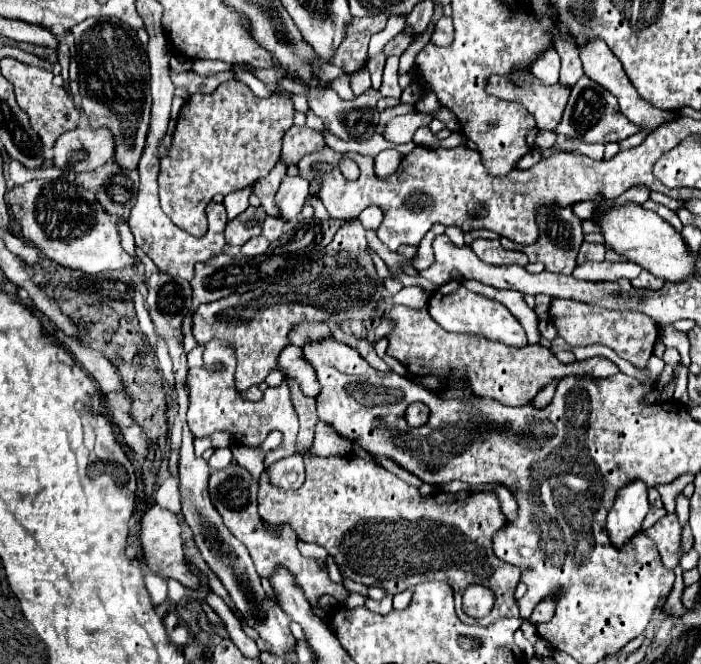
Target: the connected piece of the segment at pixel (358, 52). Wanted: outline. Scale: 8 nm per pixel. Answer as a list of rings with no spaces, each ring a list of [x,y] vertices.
[[[383,12],[364,18],[353,18],[347,28],[347,38],[339,46],[331,64],[339,66],[343,72],[355,72],[367,58],[369,38],[385,28],[387,19]]]

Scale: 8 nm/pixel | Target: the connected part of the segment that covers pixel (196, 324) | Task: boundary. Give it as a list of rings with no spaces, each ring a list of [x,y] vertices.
[[[349,220],[337,230],[331,244],[323,248],[319,256],[309,258],[309,262],[303,262],[301,266],[289,270],[287,274],[283,274],[279,282],[261,286],[253,292],[231,294],[229,298],[199,306],[193,316],[193,336],[199,344],[205,344],[211,338],[221,338],[235,348],[237,352],[235,384],[237,384],[237,390],[243,392],[245,388],[249,388],[249,384],[259,384],[267,378],[271,370],[277,370],[277,358],[281,350],[289,346],[289,332],[293,326],[303,322],[333,322],[337,326],[345,320],[363,322],[367,318],[373,318],[381,298],[383,298],[383,280],[377,276],[375,264],[369,256],[365,228],[361,226],[359,220]]]

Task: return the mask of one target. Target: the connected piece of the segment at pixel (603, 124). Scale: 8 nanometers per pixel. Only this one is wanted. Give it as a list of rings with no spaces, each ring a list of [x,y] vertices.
[[[583,76],[571,90],[565,114],[555,128],[555,134],[565,134],[567,138],[579,138],[587,144],[609,144],[609,142],[621,142],[627,136],[639,132],[635,124],[631,124],[619,110],[617,98],[611,96],[603,86],[593,82],[591,78]]]

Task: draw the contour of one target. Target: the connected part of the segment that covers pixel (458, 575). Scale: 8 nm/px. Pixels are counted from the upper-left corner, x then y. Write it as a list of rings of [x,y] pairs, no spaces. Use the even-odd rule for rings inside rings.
[[[287,378],[291,398],[295,404],[295,410],[299,414],[299,442],[297,452],[305,458],[305,484],[299,490],[281,490],[269,482],[267,470],[263,470],[259,478],[259,514],[265,522],[277,526],[281,522],[289,522],[291,528],[297,532],[299,540],[313,542],[323,546],[333,560],[339,566],[339,572],[345,578],[351,578],[355,582],[363,582],[365,586],[377,586],[389,594],[399,594],[407,588],[413,588],[419,582],[427,580],[445,580],[451,584],[455,592],[455,610],[457,616],[467,625],[489,626],[497,618],[505,616],[519,616],[513,592],[519,584],[521,570],[513,564],[507,564],[499,560],[493,554],[491,538],[497,530],[505,526],[505,516],[499,508],[499,502],[493,494],[487,492],[433,492],[431,496],[421,496],[415,486],[405,484],[395,474],[383,470],[371,460],[365,460],[357,454],[349,456],[331,456],[331,458],[319,458],[311,454],[311,446],[315,435],[315,426],[319,421],[316,411],[315,398],[309,398],[301,392],[299,382],[293,378]],[[471,584],[481,584],[489,588],[495,594],[495,600],[499,600],[499,610],[489,612],[489,616],[475,619],[467,616],[461,610],[461,596]]]

